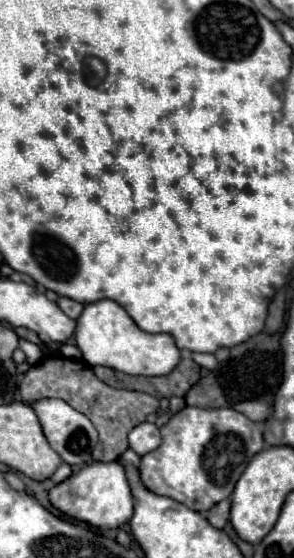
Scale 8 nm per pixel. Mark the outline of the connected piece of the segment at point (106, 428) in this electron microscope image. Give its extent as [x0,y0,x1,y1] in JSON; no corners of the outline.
[19,359,159,461]

